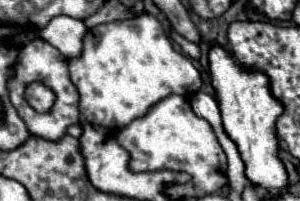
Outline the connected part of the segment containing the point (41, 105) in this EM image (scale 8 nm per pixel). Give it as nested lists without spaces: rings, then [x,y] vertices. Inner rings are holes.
[[[32,82],[24,98],[36,112],[48,112],[56,100],[56,94],[44,82]]]

